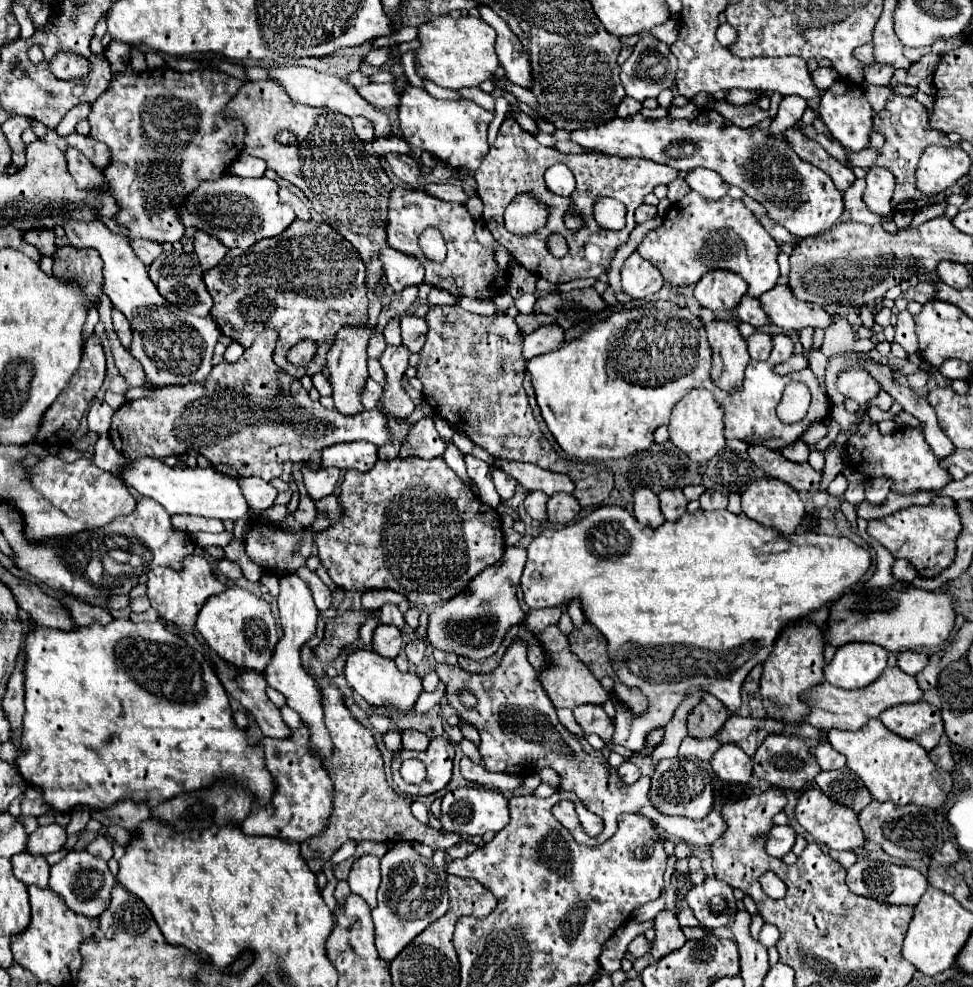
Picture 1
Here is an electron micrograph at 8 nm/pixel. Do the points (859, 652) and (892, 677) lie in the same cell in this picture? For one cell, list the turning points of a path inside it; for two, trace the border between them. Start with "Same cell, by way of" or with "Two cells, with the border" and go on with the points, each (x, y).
Two cells, with the border (824, 681), (840, 689), (864, 689), (872, 685), (883, 673), (883, 670), (886, 670), (886, 667), (888, 667)

